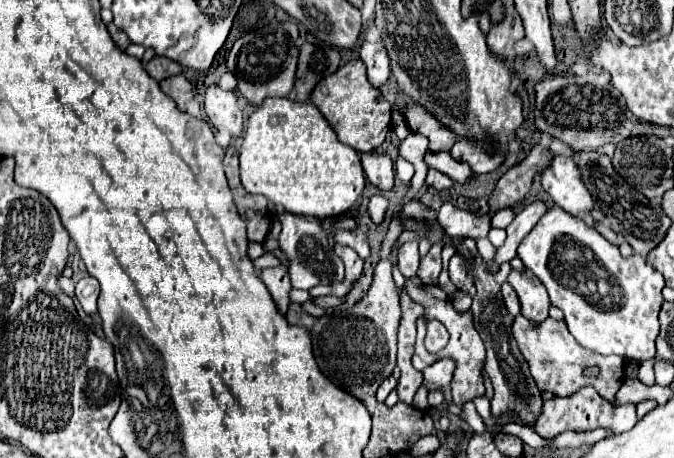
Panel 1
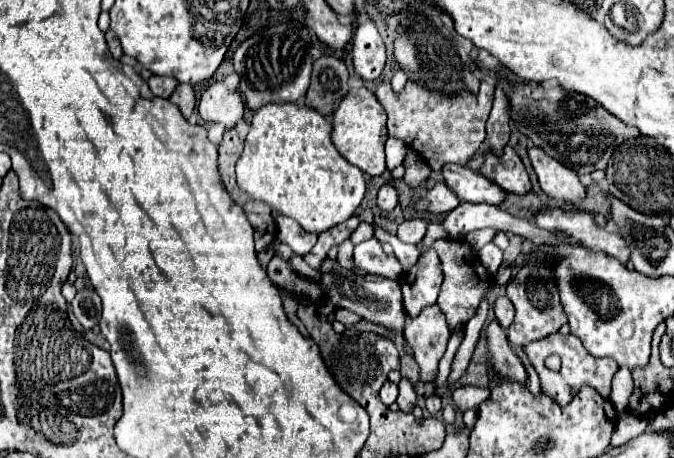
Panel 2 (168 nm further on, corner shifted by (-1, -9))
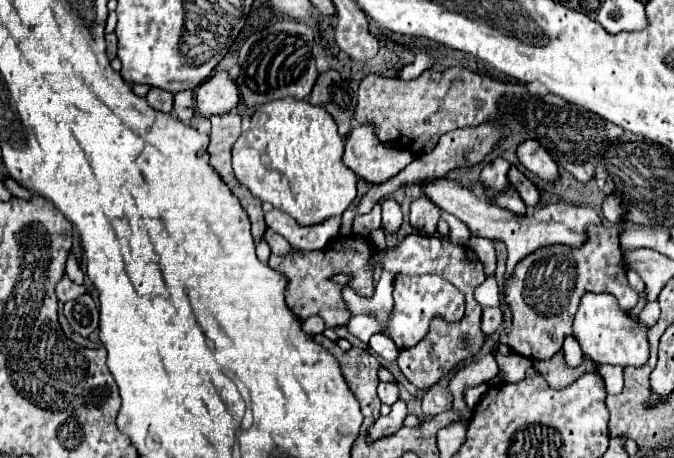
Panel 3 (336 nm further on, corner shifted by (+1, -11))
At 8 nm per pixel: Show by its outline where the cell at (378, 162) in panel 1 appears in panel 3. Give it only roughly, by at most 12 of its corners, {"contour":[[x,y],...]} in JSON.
{"contour":[[385,199],[383,227],[397,233],[403,223],[401,207],[395,199]]}

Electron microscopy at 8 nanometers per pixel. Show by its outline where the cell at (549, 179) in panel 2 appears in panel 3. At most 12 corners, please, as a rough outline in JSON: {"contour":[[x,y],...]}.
{"contour":[[535,139],[517,147],[517,159],[545,181],[559,175],[549,151]]}

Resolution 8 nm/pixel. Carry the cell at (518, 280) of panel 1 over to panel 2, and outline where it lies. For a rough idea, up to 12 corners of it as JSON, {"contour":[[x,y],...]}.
{"contour":[[529,261],[507,297],[515,321],[509,343],[547,337],[567,317],[553,273]]}

